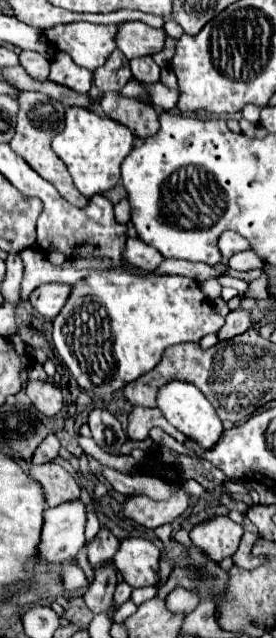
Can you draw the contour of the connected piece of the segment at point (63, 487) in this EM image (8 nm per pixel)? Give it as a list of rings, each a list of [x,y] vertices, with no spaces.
[[[55,461],[45,463],[45,465],[33,465],[31,477],[43,487],[45,501],[49,507],[57,507],[61,503],[79,499],[81,489],[79,489],[77,481],[73,479],[71,473],[67,473]]]

